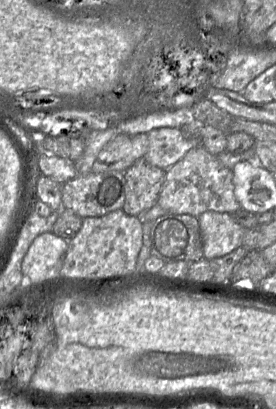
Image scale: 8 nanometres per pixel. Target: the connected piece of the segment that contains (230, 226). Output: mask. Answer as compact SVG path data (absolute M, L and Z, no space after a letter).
M206 211L198 216L198 220L204 258L219 258L242 246L246 229L232 214Z

